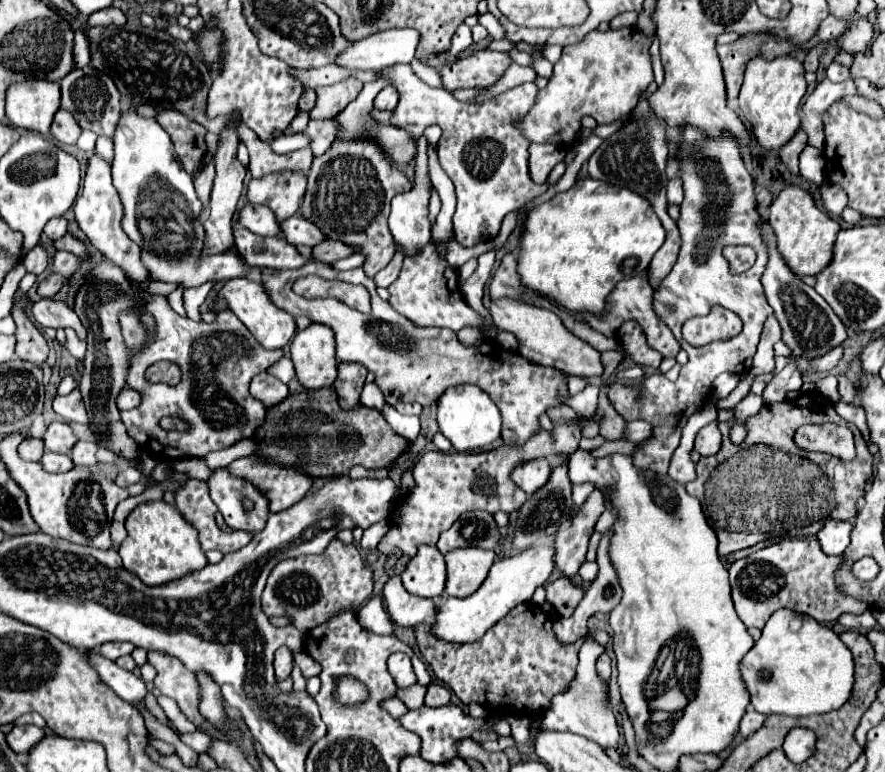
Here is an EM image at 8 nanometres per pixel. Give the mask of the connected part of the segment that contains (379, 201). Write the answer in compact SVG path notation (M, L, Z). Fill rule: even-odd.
M336 139L324 155L314 157L300 211L320 227L328 239L362 245L362 253L368 257L364 271L374 277L394 257L394 241L388 231L390 201L394 195L410 189L412 183L408 177L392 165L392 159L380 151L374 139Z

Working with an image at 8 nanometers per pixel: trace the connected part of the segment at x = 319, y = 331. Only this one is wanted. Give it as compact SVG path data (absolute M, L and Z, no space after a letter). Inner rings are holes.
M310 323L290 341L290 359L298 381L306 389L330 387L338 377L336 343L330 327Z

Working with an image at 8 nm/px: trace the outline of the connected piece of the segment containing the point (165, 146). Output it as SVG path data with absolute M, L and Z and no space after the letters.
M128 109L116 127L114 133L114 161L112 161L112 177L114 177L114 187L120 191L122 197L122 205L124 205L124 219L122 219L122 227L126 231L126 235L136 241L138 245L142 245L142 235L138 231L138 219L136 219L136 203L138 203L138 195L140 189L144 185L148 185L150 177L160 177L164 179L168 185L172 185L174 189L178 189L184 199L188 201L188 207L192 209L192 213L198 217L202 211L202 203L196 197L194 191L194 181L192 177L184 171L182 163L176 159L176 151L174 145L168 137L168 133L160 127L160 123L156 119L146 119L142 115L138 115L134 109Z

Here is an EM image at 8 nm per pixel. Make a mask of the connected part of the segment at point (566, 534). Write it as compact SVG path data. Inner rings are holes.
M596 489L586 499L586 503L578 509L578 515L572 519L572 525L566 531L556 533L554 561L556 567L566 577L576 575L580 565L584 563L588 551L588 539L600 515L602 515L602 493Z

